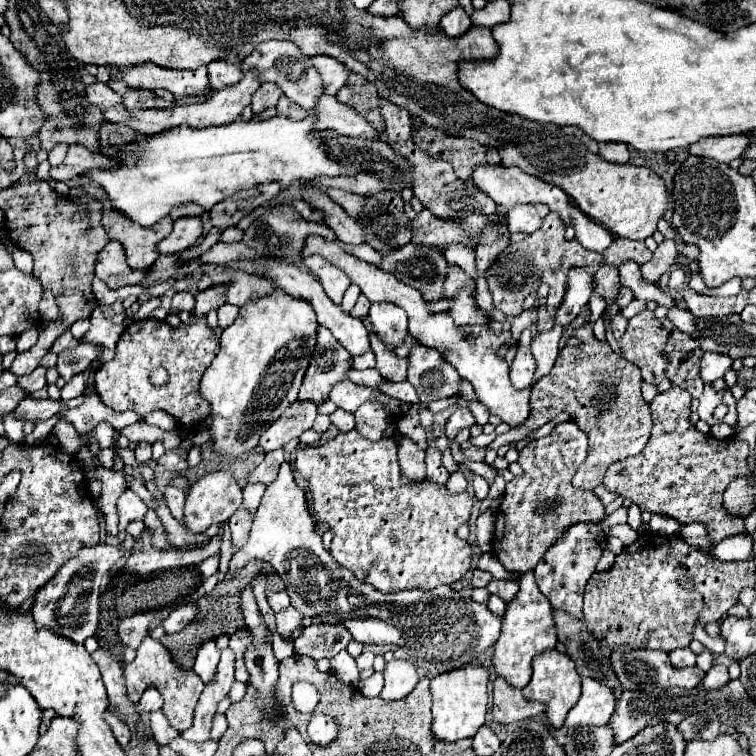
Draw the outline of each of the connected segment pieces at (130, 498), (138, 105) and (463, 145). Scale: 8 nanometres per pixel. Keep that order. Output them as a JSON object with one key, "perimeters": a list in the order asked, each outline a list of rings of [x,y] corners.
{"perimeters":[[[[127,489],[119,497],[119,507],[117,509],[119,509],[119,519],[121,521],[143,521],[149,507],[143,503],[143,499],[139,495],[135,495],[131,489]]],[[[133,89],[123,95],[127,109],[151,109],[155,101],[155,93],[149,89]]],[[[427,125],[419,127],[413,133],[415,143],[429,153],[435,159],[445,159],[453,165],[459,179],[463,179],[467,185],[471,183],[471,171],[477,163],[501,163],[497,149],[485,147],[481,143],[463,139],[463,137],[451,137],[445,131],[431,129]]]]}

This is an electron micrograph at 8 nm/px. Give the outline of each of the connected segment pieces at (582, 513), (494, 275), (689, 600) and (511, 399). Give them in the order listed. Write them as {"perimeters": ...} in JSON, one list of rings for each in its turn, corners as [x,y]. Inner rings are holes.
{"perimeters":[[[[565,421],[555,425],[549,435],[527,443],[519,451],[517,463],[525,469],[525,475],[507,483],[495,523],[493,553],[507,571],[525,573],[535,569],[545,551],[563,537],[567,527],[575,523],[599,523],[607,517],[605,505],[593,491],[583,491],[571,485],[575,471],[587,457],[587,447],[587,435],[575,427],[573,421]],[[525,481],[529,481],[529,493]]],[[[551,211],[547,215],[547,219],[543,221],[543,225],[533,235],[525,237],[521,243],[511,243],[503,251],[503,255],[499,255],[499,259],[495,259],[495,263],[491,265],[491,271],[487,271],[487,285],[493,295],[495,309],[499,309],[507,317],[517,317],[523,311],[525,297],[529,293],[537,291],[537,287],[545,281],[549,285],[547,311],[549,311],[549,317],[555,319],[555,313],[565,297],[569,269],[573,269],[573,267],[591,269],[589,275],[595,277],[595,271],[599,269],[599,265],[607,263],[615,269],[619,269],[619,265],[625,261],[635,261],[637,265],[643,265],[651,259],[651,255],[653,253],[645,247],[643,241],[629,241],[629,239],[619,239],[619,237],[615,237],[611,241],[611,247],[607,247],[607,251],[603,251],[603,253],[587,251],[581,243],[577,243],[577,239],[571,239],[571,241],[565,239],[565,223],[559,219],[559,215],[555,215]]],[[[641,533],[639,539],[625,547],[611,569],[597,571],[591,575],[585,587],[585,623],[601,645],[613,649],[615,645],[629,645],[631,649],[659,649],[673,651],[689,647],[693,641],[695,625],[707,625],[719,621],[729,607],[737,603],[741,589],[755,585],[755,563],[753,561],[717,561],[707,553],[687,545],[679,535],[653,535]]],[[[309,235],[305,239],[305,245],[301,249],[301,257],[307,257],[307,255],[313,255],[313,253],[319,253],[323,257],[327,257],[333,265],[337,265],[339,269],[343,269],[349,279],[361,287],[361,293],[371,301],[371,303],[381,303],[381,301],[389,301],[401,309],[405,309],[407,317],[409,317],[409,333],[417,339],[417,343],[425,345],[425,347],[433,347],[433,349],[439,349],[441,355],[445,357],[445,361],[449,361],[457,371],[459,375],[469,381],[479,397],[479,401],[489,409],[489,413],[497,415],[503,419],[503,423],[515,427],[515,425],[521,425],[527,417],[529,417],[529,395],[531,395],[531,389],[515,389],[509,381],[509,365],[505,359],[501,359],[497,355],[499,347],[505,343],[505,335],[495,335],[495,331],[487,325],[475,325],[473,331],[469,335],[475,337],[473,343],[469,343],[469,335],[461,333],[459,327],[453,323],[453,319],[447,315],[447,311],[441,311],[441,313],[433,313],[429,307],[427,307],[427,301],[423,299],[423,295],[401,283],[399,279],[395,279],[395,275],[391,273],[385,273],[383,269],[371,265],[371,263],[365,263],[361,259],[357,259],[355,255],[347,253],[345,249],[339,247],[339,243],[335,241],[327,241],[319,235]]]]}

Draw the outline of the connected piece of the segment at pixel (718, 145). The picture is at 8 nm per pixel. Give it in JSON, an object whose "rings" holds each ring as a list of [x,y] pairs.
{"rings":[[[747,135],[707,137],[707,139],[701,139],[699,143],[689,145],[687,151],[689,151],[691,155],[715,159],[715,161],[719,161],[719,163],[731,163],[733,159],[741,157],[741,153],[745,151],[747,143],[749,143],[749,137],[747,137]]]}

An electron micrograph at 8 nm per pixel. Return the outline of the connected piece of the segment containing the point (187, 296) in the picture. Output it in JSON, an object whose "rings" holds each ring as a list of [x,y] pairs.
{"rings":[[[179,291],[179,293],[175,293],[175,297],[173,297],[173,307],[191,313],[193,307],[195,307],[195,295],[193,295],[191,291]]]}

